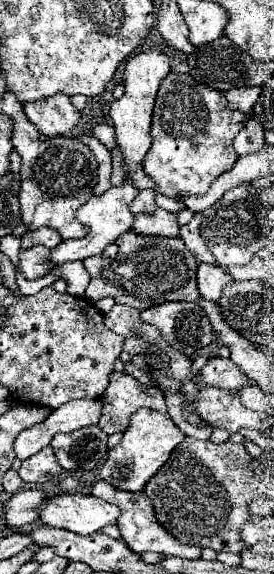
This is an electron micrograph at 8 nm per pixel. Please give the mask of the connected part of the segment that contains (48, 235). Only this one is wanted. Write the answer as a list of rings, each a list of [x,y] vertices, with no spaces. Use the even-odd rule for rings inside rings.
[[[40,227],[36,231],[28,231],[24,237],[22,237],[22,249],[28,249],[32,245],[44,245],[48,249],[54,249],[58,243],[60,243],[60,235],[54,231],[54,229],[48,229],[48,227]]]

